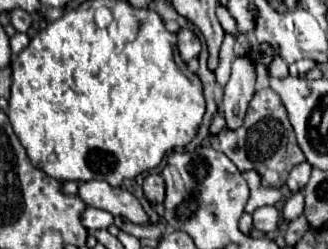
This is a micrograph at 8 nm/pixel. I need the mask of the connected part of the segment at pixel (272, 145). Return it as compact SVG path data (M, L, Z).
M263 88L253 94L247 114L243 118L243 124L239 128L235 130L225 128L217 136L209 134L207 142L215 150L221 150L223 154L227 154L241 172L255 170L259 176L265 176L265 170L275 170L279 174L279 186L281 186L285 184L287 174L289 174L287 170L287 128L291 128L291 124L289 124L281 98L271 88Z

